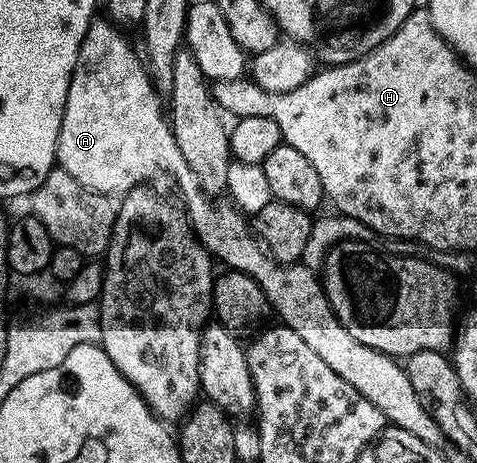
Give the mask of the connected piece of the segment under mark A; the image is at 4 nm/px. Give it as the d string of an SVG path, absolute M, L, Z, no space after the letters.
M94 19L89 24L87 35L79 47L57 140L56 164L59 168L67 171L67 175L72 175L77 182L83 183L83 187L106 195L129 193L132 189L144 186L145 180L156 173L166 173L167 176L174 177L181 188L181 197L185 200L183 209L197 240L220 264L222 261L230 270L245 273L251 279L255 279L255 283L259 283L259 287L267 295L272 312L281 316L278 317L280 324L291 327L291 331L295 331L295 335L299 335L299 339L303 339L307 347L313 348L315 355L319 355L319 359L323 359L323 363L327 363L327 367L331 367L335 375L343 375L343 379L347 379L347 383L351 383L355 391L359 391L359 395L371 399L371 403L375 403L375 407L383 411L390 426L411 431L411 435L423 439L423 443L428 445L444 446L446 439L443 431L439 431L435 419L431 419L423 403L419 403L419 395L415 395L415 387L411 387L411 379L407 379L402 362L356 341L341 326L333 313L333 308L329 306L318 274L316 277L305 263L282 263L273 260L272 256L267 255L262 242L251 232L250 222L232 204L220 205L217 202L220 200L204 193L199 187L195 175L183 159L183 151L179 151L179 143L175 143L175 135L169 126L162 98L155 88L153 78L149 76L146 62L139 56L138 50L137 53L133 50L132 43L117 30L120 28L112 20L104 20Z

